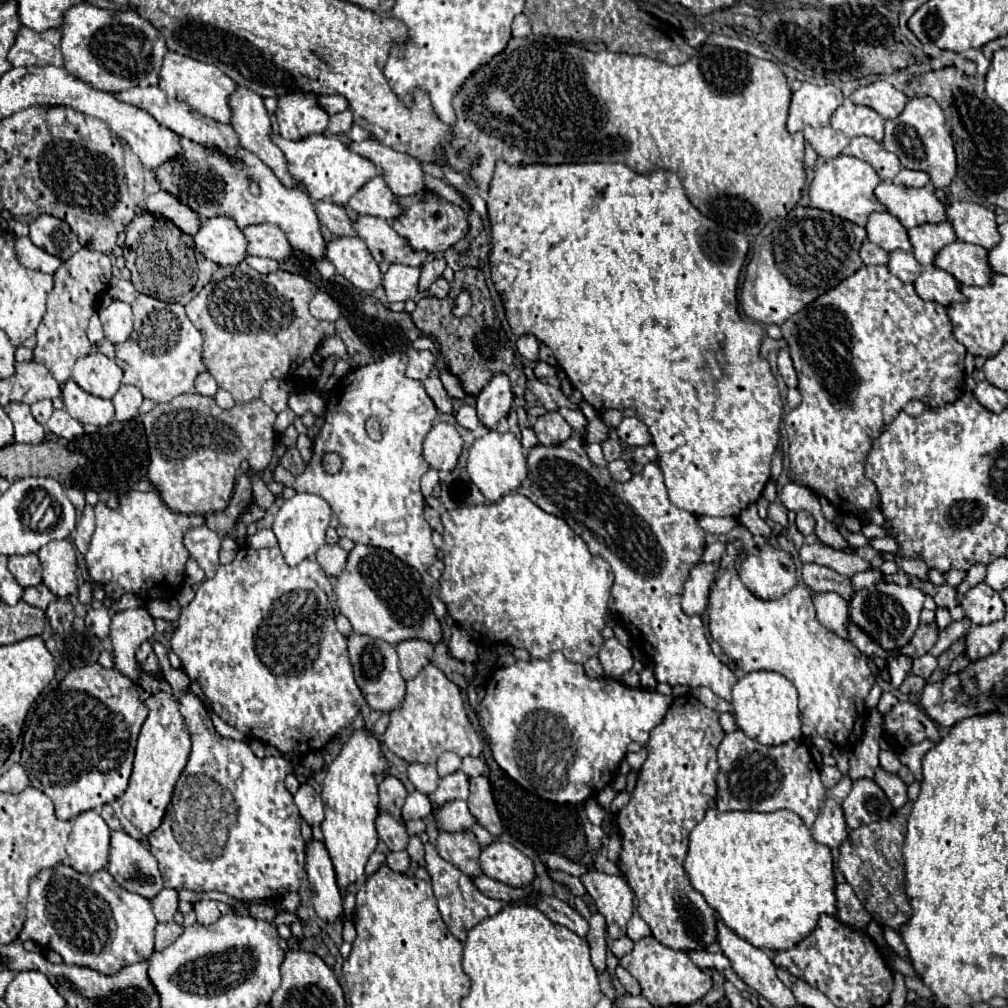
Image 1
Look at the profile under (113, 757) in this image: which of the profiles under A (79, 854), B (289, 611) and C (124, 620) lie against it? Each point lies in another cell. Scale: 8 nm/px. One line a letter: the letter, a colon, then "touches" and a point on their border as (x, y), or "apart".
A: touches (84, 812)
B: apart
C: touches (125, 675)

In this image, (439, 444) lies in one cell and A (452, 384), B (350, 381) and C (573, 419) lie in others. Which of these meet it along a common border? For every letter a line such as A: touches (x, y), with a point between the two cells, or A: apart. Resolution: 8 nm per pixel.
A: apart
B: touches (422, 443)
C: apart

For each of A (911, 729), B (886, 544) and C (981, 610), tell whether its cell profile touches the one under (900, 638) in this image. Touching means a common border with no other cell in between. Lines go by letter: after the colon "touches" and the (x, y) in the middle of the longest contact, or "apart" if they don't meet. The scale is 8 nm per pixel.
A: apart
B: apart
C: apart

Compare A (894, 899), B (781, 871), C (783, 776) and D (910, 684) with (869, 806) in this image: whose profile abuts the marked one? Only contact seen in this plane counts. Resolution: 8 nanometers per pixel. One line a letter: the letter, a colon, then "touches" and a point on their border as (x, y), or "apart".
A: touches (867, 824)
B: apart
C: apart
D: apart

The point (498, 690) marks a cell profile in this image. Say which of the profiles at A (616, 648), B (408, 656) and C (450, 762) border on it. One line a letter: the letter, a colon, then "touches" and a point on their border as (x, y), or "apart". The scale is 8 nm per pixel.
A: touches (611, 678)
B: apart
C: apart

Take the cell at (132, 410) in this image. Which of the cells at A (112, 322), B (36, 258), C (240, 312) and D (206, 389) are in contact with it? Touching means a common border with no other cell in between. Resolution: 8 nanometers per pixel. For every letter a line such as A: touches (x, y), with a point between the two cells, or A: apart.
A: apart
B: apart
C: apart
D: apart

